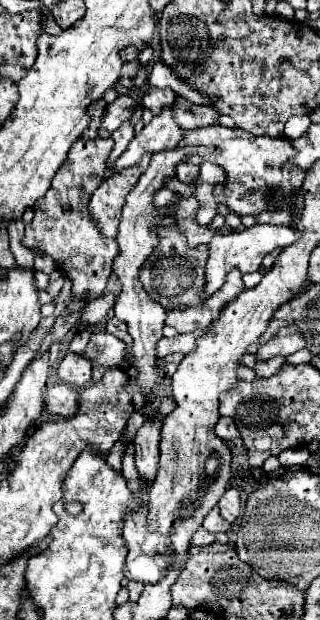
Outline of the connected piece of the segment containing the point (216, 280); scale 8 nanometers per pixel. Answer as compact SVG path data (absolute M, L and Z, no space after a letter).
M255 224L243 232L233 232L233 234L217 234L211 242L211 254L207 260L207 284L203 288L205 296L211 296L215 290L219 290L223 286L225 276L237 268L243 274L245 272L255 272L261 268L261 262L265 258L265 254L269 254L275 248L285 248L289 244L293 244L297 238L301 238L301 232L295 230L293 226L275 226L275 224Z

